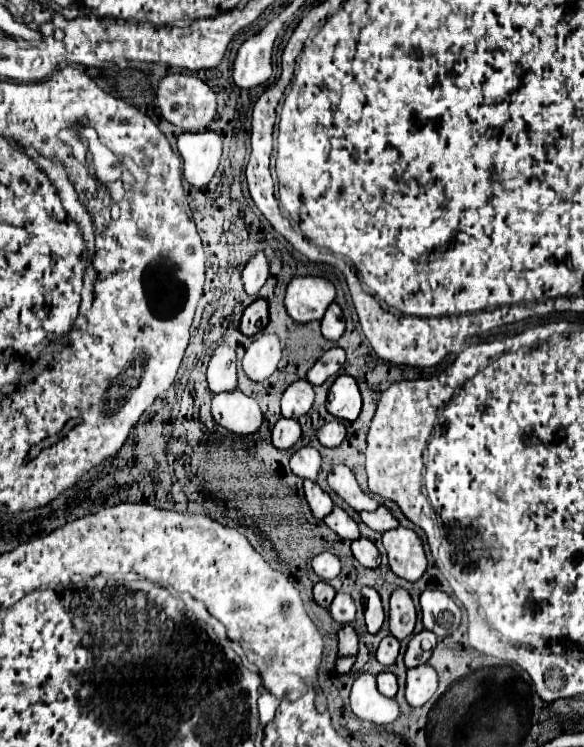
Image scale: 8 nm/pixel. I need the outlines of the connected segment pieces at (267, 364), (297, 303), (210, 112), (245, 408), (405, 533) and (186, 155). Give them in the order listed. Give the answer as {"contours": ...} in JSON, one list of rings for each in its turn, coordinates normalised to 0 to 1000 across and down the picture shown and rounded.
{"contours":[[[[442,446],[414,481],[414,494],[428,510],[442,513],[459,507],[473,497],[479,478],[483,478],[483,465],[476,459],[476,451],[459,446]]],[[[503,371],[490,384],[486,408],[510,432],[548,430],[575,398],[575,387],[551,371]]],[[[291,98],[274,106],[267,119],[267,138],[277,157],[315,175],[349,175],[370,154],[370,127],[366,122],[339,103],[315,98]]],[[[408,521],[366,529],[363,558],[373,569],[408,582],[438,580],[449,566],[449,550],[438,534],[421,531]]],[[[682,705],[661,711],[654,716],[654,730],[664,743],[664,756],[682,772],[709,780],[726,770],[733,751],[726,743],[723,724],[705,708]]],[[[366,175],[305,181],[305,205],[315,218],[315,237],[332,250],[353,250],[366,237],[377,207],[380,183]]]]}

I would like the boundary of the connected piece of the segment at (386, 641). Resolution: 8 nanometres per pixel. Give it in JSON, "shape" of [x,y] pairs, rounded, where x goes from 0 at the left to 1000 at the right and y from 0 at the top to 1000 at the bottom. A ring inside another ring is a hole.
{"shape":[[[658,853],[654,858],[651,858],[651,866],[647,866],[647,871],[644,871],[644,880],[647,880],[647,885],[654,888],[654,890],[671,890],[675,885],[678,885],[678,880],[682,880],[682,869],[685,869],[685,858],[678,855],[678,853]]]}

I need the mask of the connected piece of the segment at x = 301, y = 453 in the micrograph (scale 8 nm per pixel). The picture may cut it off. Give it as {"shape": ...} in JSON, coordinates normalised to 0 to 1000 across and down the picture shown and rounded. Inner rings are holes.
{"shape":[[[517,598],[500,609],[497,628],[517,641],[541,644],[548,633],[548,620],[551,620],[551,612],[538,598]]]}

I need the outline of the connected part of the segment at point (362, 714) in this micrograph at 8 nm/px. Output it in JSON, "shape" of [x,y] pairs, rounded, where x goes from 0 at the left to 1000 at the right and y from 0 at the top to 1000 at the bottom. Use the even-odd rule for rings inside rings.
{"shape":[[[620,901],[606,909],[599,925],[599,944],[610,960],[637,965],[644,971],[671,968],[685,957],[682,941],[647,928],[644,906],[634,901]]]}

